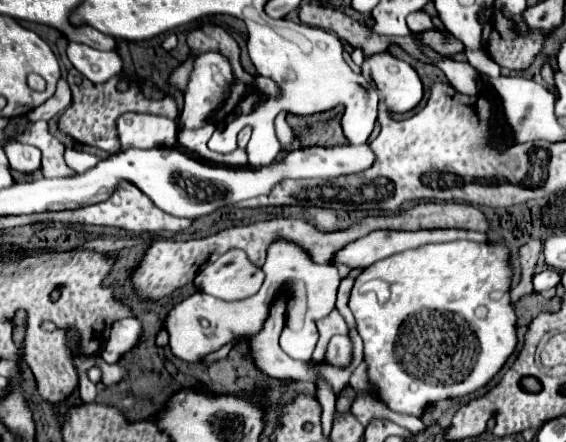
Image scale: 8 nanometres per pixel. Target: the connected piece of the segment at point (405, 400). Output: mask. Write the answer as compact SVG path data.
M434 243L382 259L364 269L352 287L350 309L364 341L368 377L392 411L422 415L428 403L462 397L484 387L516 347L516 315L510 303L510 253L502 243Z

